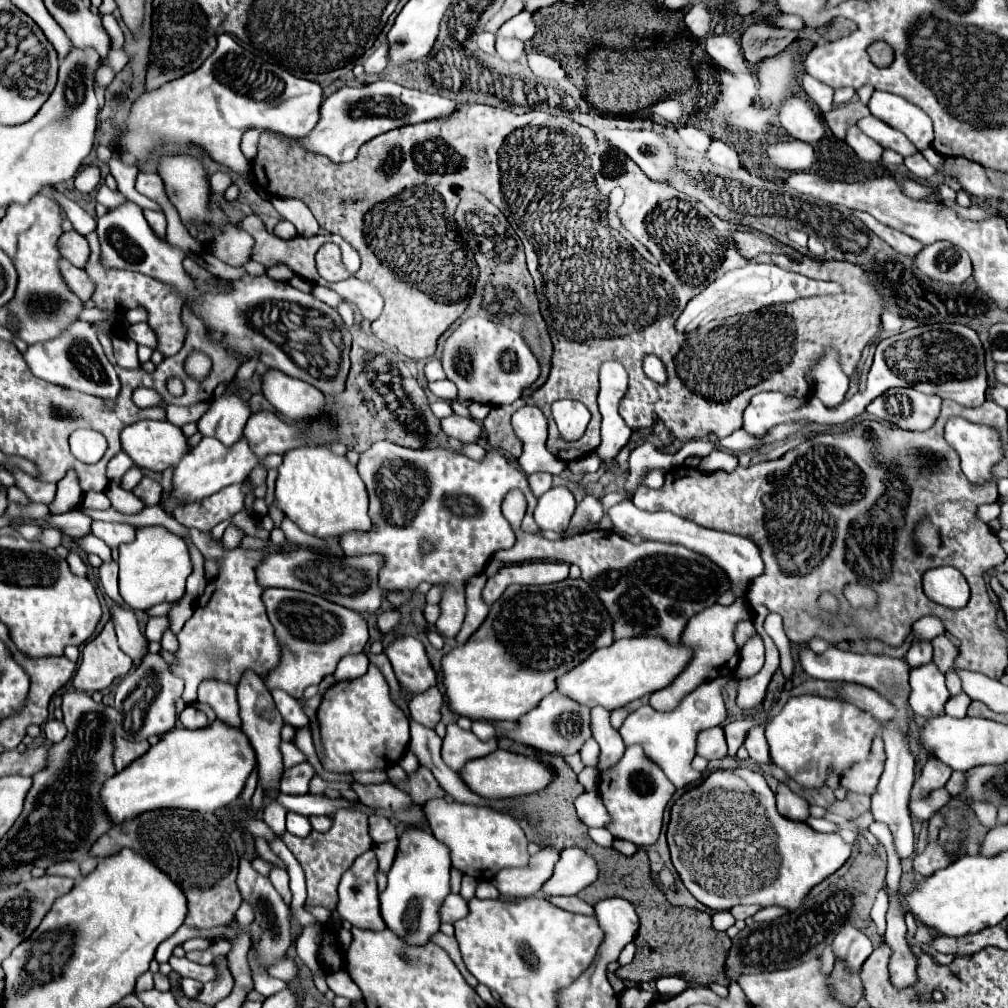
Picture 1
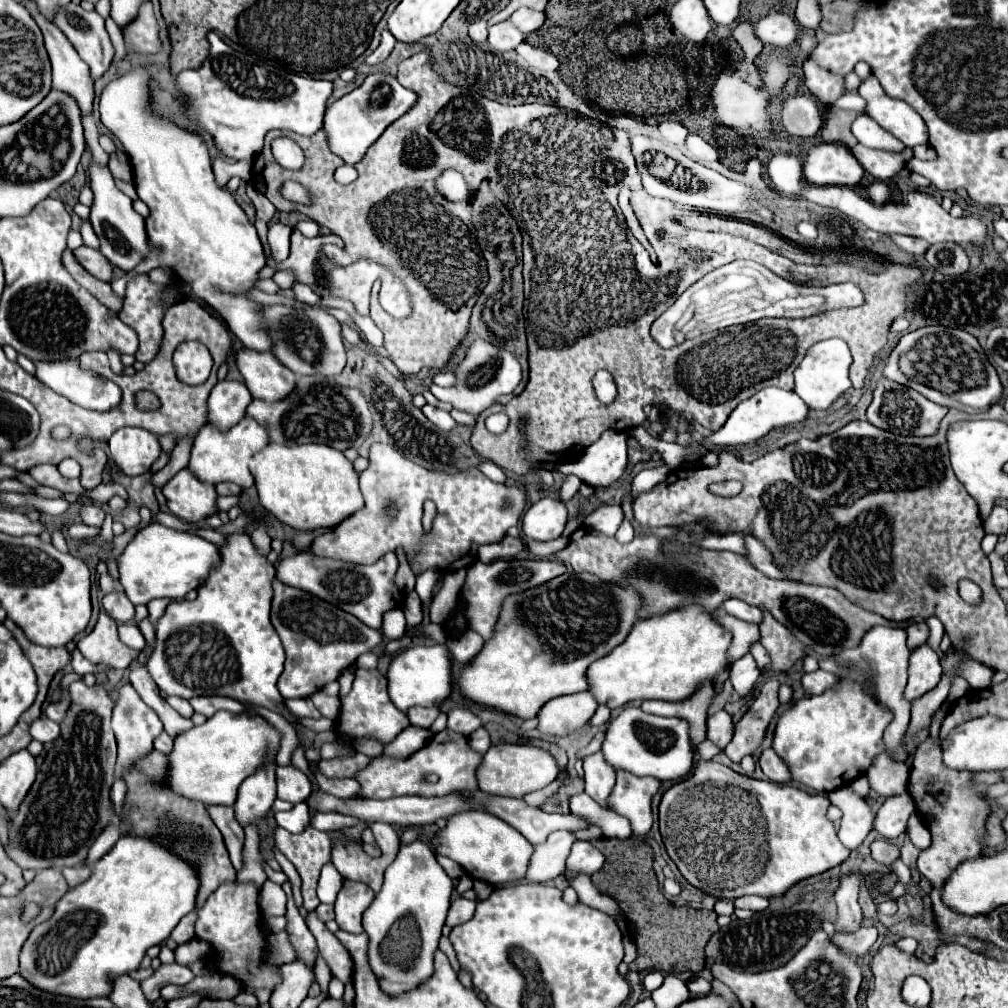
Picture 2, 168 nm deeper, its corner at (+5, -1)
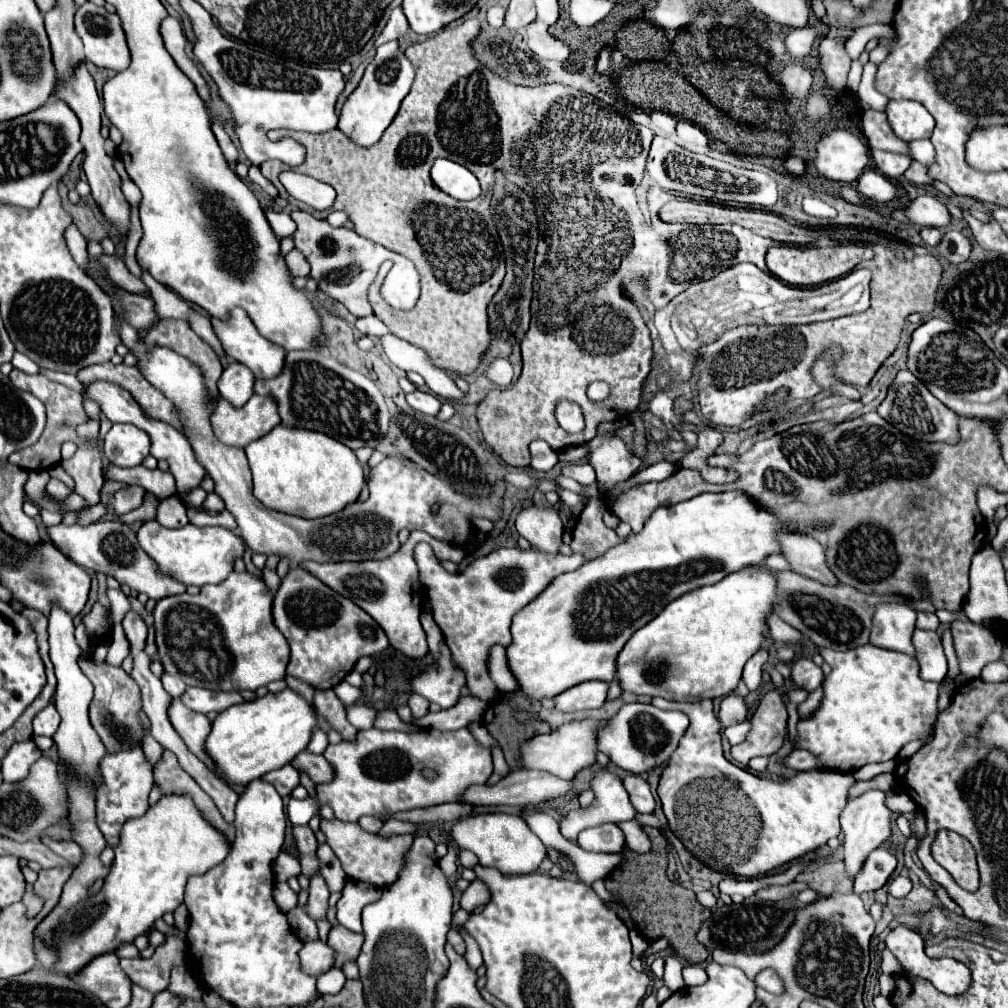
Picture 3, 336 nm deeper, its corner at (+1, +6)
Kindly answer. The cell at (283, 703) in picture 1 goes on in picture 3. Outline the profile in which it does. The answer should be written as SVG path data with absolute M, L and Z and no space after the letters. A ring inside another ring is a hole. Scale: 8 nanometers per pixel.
M231 573L223 583L203 585L201 593L171 595L157 601L153 609L159 657L165 671L181 675L189 687L203 687L211 691L255 691L271 681L285 679L289 661L289 645L275 629L271 617L273 593L265 587L263 579L251 573Z

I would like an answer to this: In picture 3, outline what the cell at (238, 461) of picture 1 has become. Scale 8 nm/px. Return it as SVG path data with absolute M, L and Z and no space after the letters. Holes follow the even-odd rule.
M253 395L243 407L233 407L229 401L221 399L213 413L211 425L215 437L225 445L239 445L267 435L269 429L281 423L277 401L269 395Z

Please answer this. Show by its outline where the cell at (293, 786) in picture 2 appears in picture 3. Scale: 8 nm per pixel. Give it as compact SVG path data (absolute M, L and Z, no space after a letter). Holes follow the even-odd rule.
M291 765L273 769L273 771L265 773L261 779L265 779L267 783L271 783L271 785L277 789L277 793L279 793L281 797L291 795L291 791L299 785L299 773L297 773Z

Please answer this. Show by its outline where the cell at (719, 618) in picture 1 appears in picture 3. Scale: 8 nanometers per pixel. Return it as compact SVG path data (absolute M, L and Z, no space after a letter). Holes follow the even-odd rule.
M661 697L651 701L659 709L681 711L689 717L689 729L683 733L679 747L671 755L667 767L659 779L659 799L663 811L669 819L671 831L683 841L683 845L697 855L707 867L731 873L743 879L767 875L771 869L797 859L817 847L823 847L829 837L837 837L841 833L839 815L847 803L847 795L851 785L855 783L853 773L837 773L837 771L801 771L787 781L771 781L729 763L723 757L721 747L721 723L713 713L713 701L703 699L697 703L675 703Z

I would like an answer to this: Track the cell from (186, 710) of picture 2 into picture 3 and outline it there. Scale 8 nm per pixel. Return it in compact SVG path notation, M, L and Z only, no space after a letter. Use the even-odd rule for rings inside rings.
M163 671L163 675L161 675L161 683L163 683L163 689L165 689L171 697L175 697L175 699L181 697L183 691L185 691L185 687L187 687L181 677L171 675L171 673L167 673L167 671Z

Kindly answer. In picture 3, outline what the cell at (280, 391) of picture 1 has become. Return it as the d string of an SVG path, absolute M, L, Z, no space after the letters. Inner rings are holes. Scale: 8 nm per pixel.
M243 309L229 311L229 317L225 321L211 317L211 325L213 325L213 331L215 331L221 347L225 349L225 353L231 359L247 365L253 371L255 379L271 379L273 375L277 375L277 371L281 371L281 363L285 361L285 351L257 333L255 325L251 323L249 315Z

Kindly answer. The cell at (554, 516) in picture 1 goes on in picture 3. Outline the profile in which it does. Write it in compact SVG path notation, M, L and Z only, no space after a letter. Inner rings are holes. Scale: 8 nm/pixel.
M525 507L517 515L515 529L525 537L533 549L543 553L559 553L563 523L557 511L551 507Z

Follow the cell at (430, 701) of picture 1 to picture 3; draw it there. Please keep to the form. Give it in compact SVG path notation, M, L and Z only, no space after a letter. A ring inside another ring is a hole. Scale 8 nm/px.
M411 693L411 695L409 695L407 705L409 705L413 717L423 717L423 715L429 713L429 701L427 701L425 697L417 695L417 693Z

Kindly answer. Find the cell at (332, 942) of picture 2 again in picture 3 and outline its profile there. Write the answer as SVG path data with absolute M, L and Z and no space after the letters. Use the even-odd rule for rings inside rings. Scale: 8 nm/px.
M315 873L311 879L311 885L309 885L309 901L307 901L307 911L309 911L309 917L311 919L325 919L325 911L327 911L327 899L329 899L329 889L325 885L325 879Z

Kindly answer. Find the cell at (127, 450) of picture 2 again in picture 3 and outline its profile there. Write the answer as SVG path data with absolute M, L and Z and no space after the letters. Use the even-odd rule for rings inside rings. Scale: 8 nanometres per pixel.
M129 423L113 425L103 441L105 457L117 467L139 465L149 455L149 447L149 435Z

